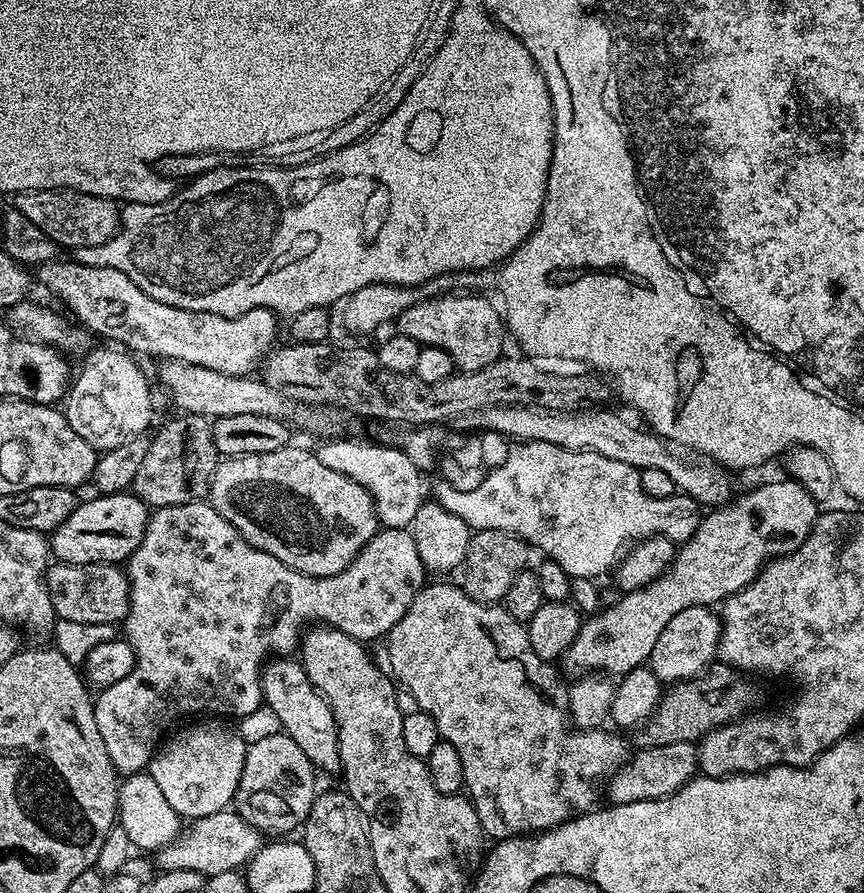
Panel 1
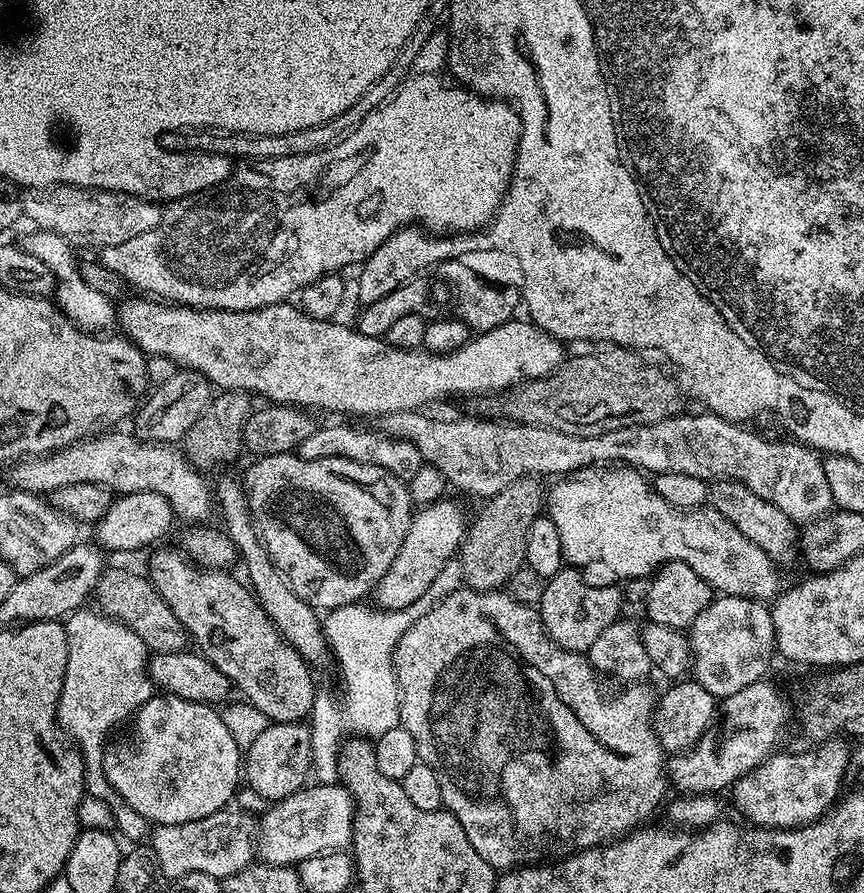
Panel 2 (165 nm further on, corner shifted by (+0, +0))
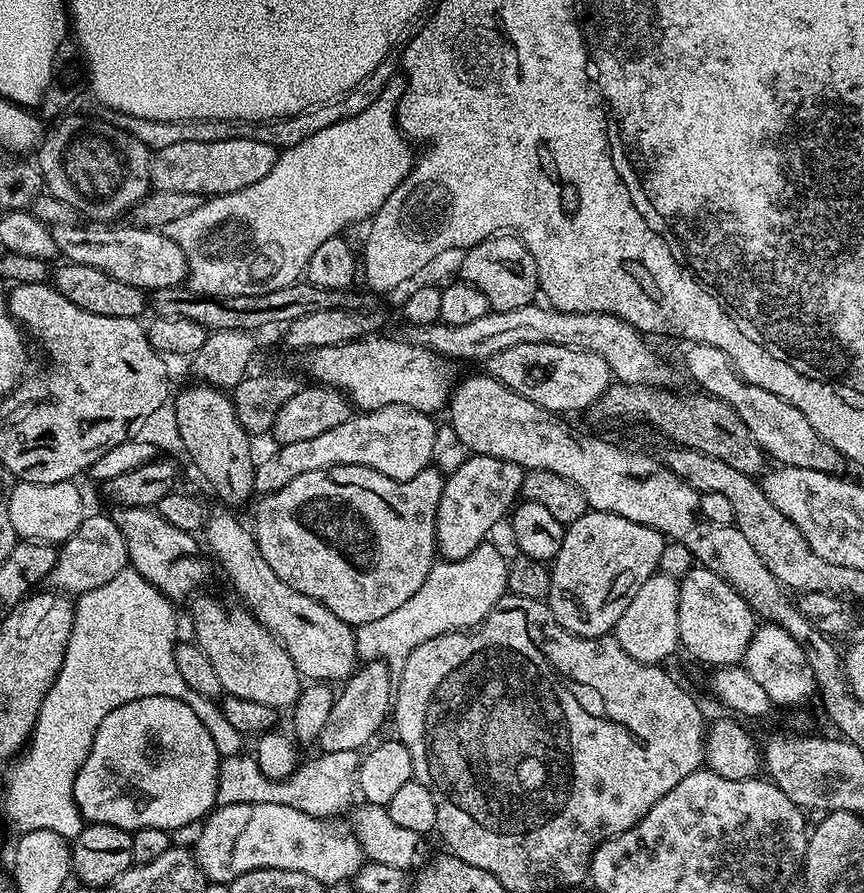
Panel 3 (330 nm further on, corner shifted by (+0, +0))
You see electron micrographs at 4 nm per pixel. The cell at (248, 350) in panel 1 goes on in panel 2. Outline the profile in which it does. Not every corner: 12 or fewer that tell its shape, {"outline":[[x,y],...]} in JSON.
{"outline":[[125,299],[123,335],[220,390],[379,418],[555,372],[513,318],[451,355],[292,302]]}

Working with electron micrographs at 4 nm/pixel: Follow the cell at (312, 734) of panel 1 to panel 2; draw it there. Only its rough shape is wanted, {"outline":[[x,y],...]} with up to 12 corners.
{"outline":[[179,547],[146,575],[268,721],[307,721],[313,669],[249,585]]}

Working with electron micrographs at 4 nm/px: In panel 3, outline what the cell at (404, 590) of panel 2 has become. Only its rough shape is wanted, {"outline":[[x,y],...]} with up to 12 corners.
{"outline":[[469,455],[447,473],[436,546],[461,560],[489,539],[525,469]]}

